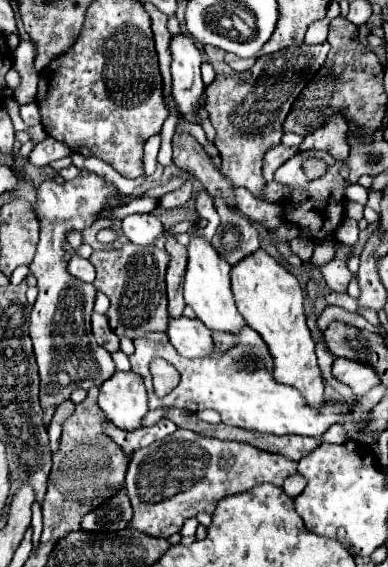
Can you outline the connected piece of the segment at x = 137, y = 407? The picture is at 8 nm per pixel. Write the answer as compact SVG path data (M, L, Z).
M117 370L101 386L99 408L121 430L135 430L147 414L147 392L143 378L135 372Z

